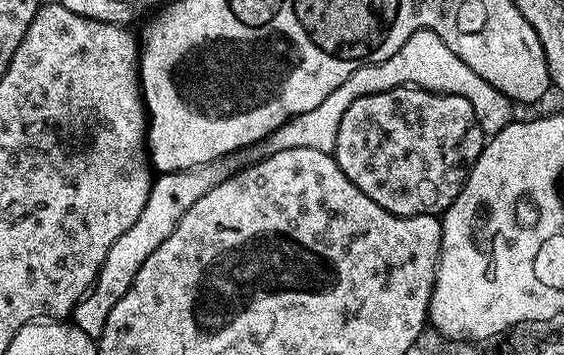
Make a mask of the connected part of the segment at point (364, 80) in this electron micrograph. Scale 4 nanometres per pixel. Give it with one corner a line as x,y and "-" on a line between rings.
424,29
411,33
411,37
407,37
407,41
403,41
400,49
391,53
387,61
368,63
355,69
355,73
351,73
351,77
347,77
347,81
343,81
343,85
339,85
339,89
329,94
319,106
307,113
291,117
267,138
244,148
243,154
234,153
210,163
200,163
197,167
184,167
181,171
169,169
166,170
166,175
158,174
153,180
153,187
149,191
143,213
139,213
135,225
131,225
131,229
127,229
127,233
123,233
123,237
119,237
119,241
111,245
111,253
107,253
101,272
97,274
96,283
93,284
89,294
73,306
71,323
83,333
87,333
90,338
100,339
103,325
107,325
107,313
111,313
111,309
119,305
119,297
127,293
131,281
135,281
135,273
143,269
143,261
147,261
147,257
151,257
151,253
155,253
155,249
159,249
159,245
163,245
163,241
167,241
167,237
175,233
175,225
179,225
183,213
187,213
187,209
191,209
191,205
195,205
199,197
211,193
211,189
215,189
215,185
219,185
224,179
233,178
246,166
247,160
266,159
275,153
283,153
283,149
319,149
330,153
336,152
337,134
343,115
347,113
347,109
351,109
353,102
364,95
383,93
396,87
422,87
425,91
439,95
467,97
467,101
471,101
471,109
475,109
479,125
487,133
501,131
515,119
513,100
499,93
499,89
495,89
487,81
483,81
483,77
479,77
475,69
468,67
446,45
443,37
439,37
434,31

